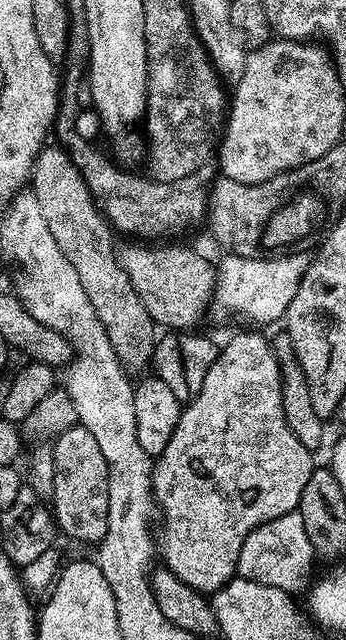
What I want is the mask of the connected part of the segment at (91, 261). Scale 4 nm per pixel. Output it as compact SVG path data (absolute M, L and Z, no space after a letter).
M49 144L41 150L33 165L31 189L35 200L39 200L43 217L47 219L47 228L51 228L51 236L55 236L55 244L59 244L59 252L63 252L63 256L71 260L75 272L79 272L87 300L91 300L95 316L105 325L118 360L130 375L140 375L140 370L148 367L153 357L155 323L147 308L143 308L143 300L139 300L135 288L131 288L131 280L127 280L127 272L123 272L113 246L114 231L94 204L68 149Z

